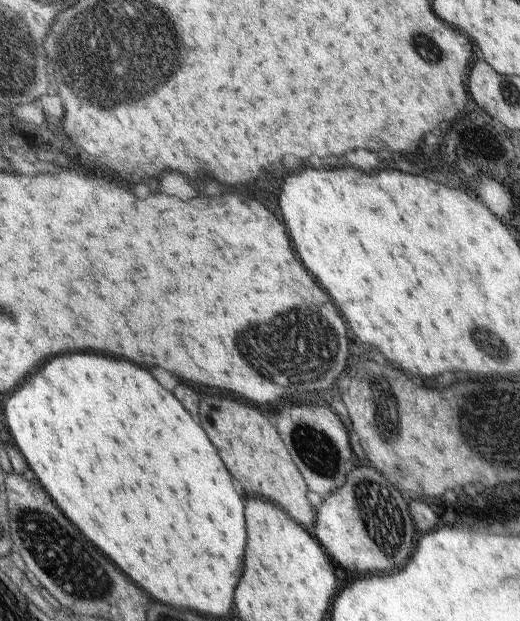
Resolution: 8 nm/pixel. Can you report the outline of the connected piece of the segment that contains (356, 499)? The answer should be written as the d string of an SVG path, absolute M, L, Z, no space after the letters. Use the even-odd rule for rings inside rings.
M358 466L352 472L348 472L346 484L336 488L332 496L324 497L316 509L313 535L336 564L356 574L366 574L366 572L388 574L394 568L404 566L414 546L412 544L414 526L410 522L402 496L376 470L368 466ZM358 508L360 508L360 514L358 514Z

